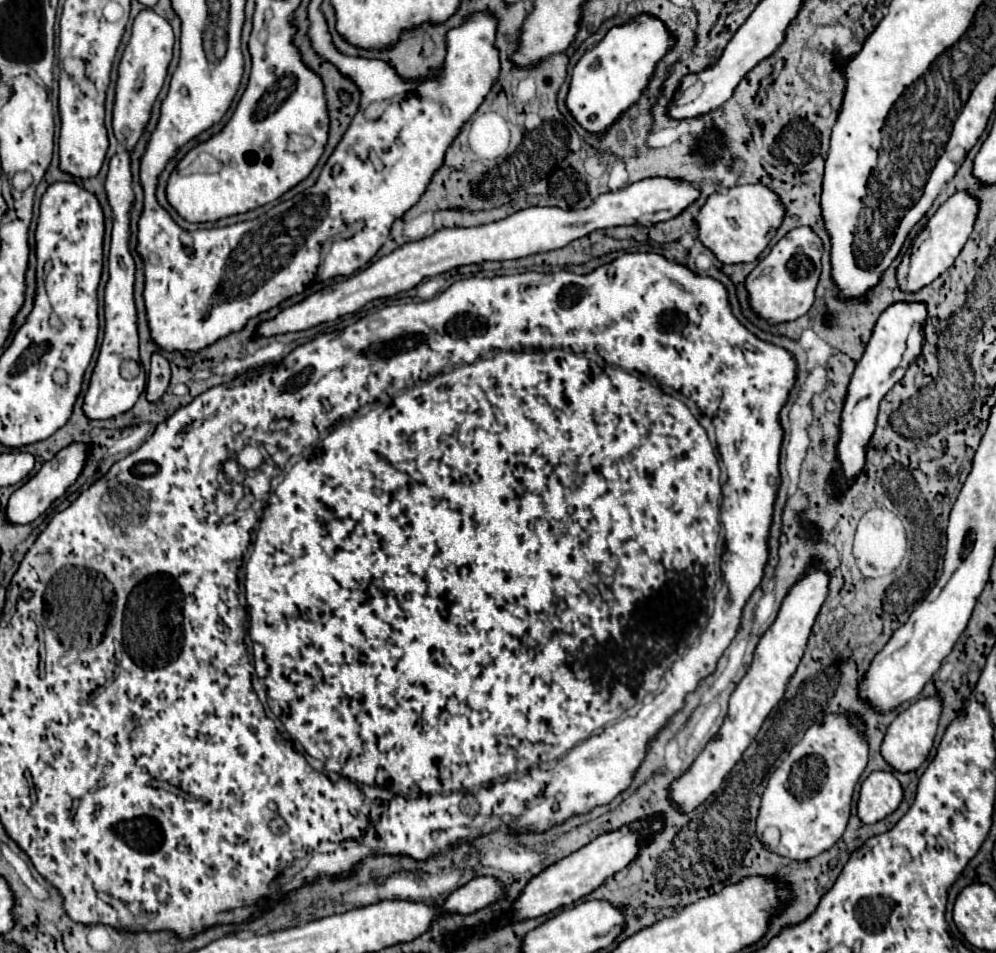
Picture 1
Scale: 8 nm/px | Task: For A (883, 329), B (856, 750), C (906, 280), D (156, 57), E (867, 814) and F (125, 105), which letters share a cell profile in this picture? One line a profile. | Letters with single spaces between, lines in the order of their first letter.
A
B
C
D F
E

